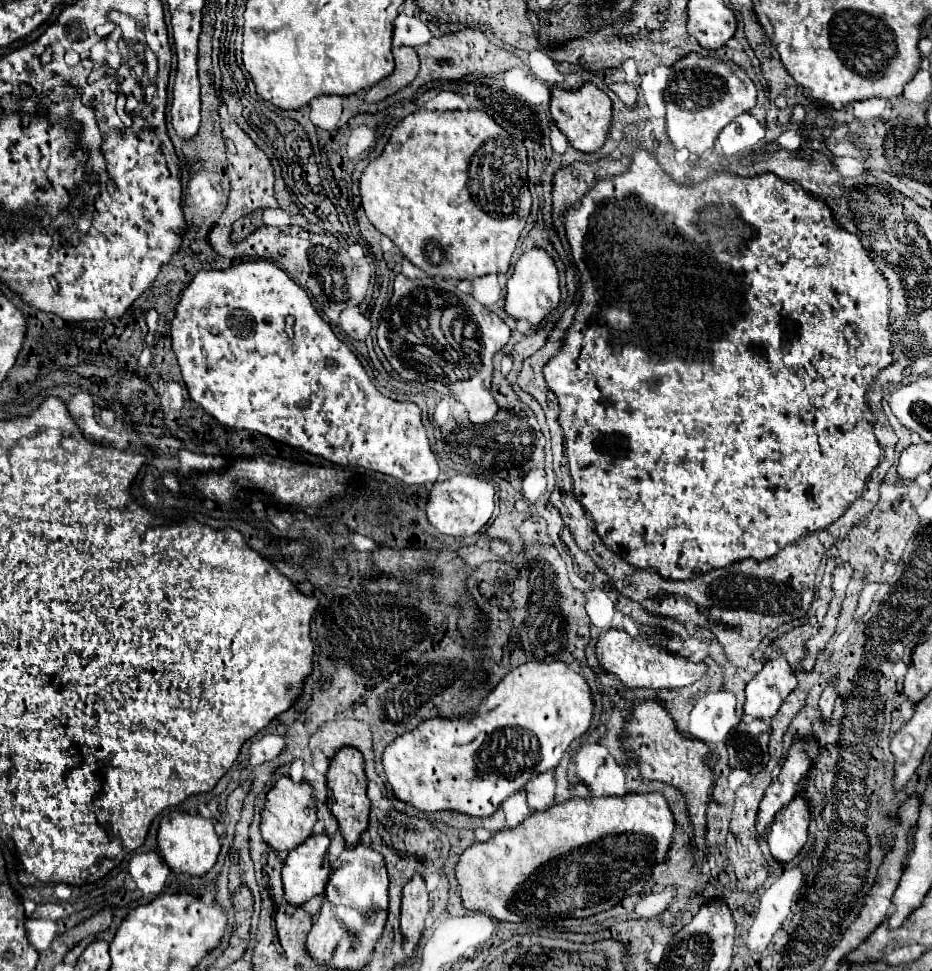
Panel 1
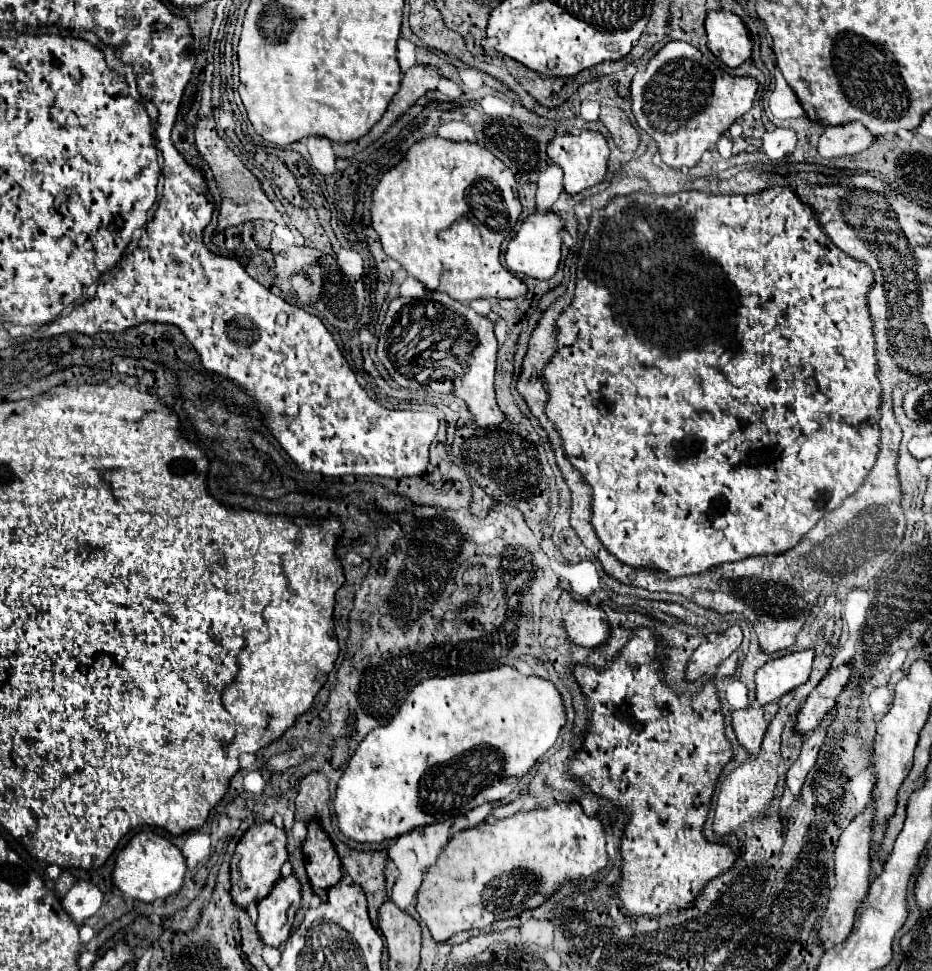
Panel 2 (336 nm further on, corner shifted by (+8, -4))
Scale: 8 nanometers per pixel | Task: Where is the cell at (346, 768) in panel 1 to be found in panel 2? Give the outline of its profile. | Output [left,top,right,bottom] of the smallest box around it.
[302,822,342,900]

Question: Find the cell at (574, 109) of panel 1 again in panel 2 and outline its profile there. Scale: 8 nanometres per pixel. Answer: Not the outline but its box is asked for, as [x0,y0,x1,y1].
[548,130,610,194]

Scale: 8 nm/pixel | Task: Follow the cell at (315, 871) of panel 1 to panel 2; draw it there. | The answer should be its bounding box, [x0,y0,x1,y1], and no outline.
[256,876,300,948]

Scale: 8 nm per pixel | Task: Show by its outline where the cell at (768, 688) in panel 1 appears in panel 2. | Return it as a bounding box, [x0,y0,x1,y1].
[756,650,814,706]

